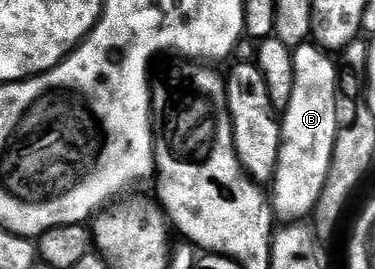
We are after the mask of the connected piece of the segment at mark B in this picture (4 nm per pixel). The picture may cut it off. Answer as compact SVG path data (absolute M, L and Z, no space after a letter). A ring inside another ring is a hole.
M304 44L293 50L293 92L286 110L281 114L279 158L276 161L273 185L275 191L270 191L269 201L273 207L276 219L287 224L295 224L312 213L325 188L325 180L329 176L329 168L333 160L333 148L341 129L339 122L339 98L341 99L341 70L335 67L330 53L318 44Z

